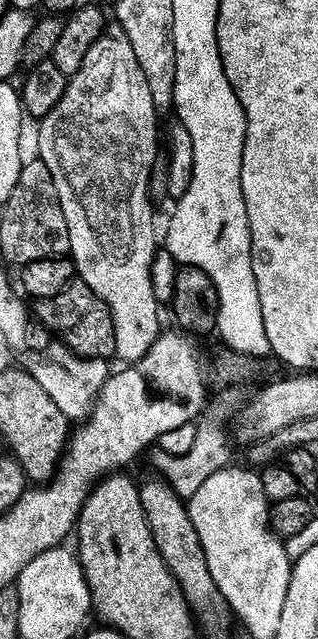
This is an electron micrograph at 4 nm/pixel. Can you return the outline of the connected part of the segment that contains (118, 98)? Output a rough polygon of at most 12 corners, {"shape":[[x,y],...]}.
{"shape":[[129,40],[37,122],[114,357],[161,333],[147,185],[160,115]]}

